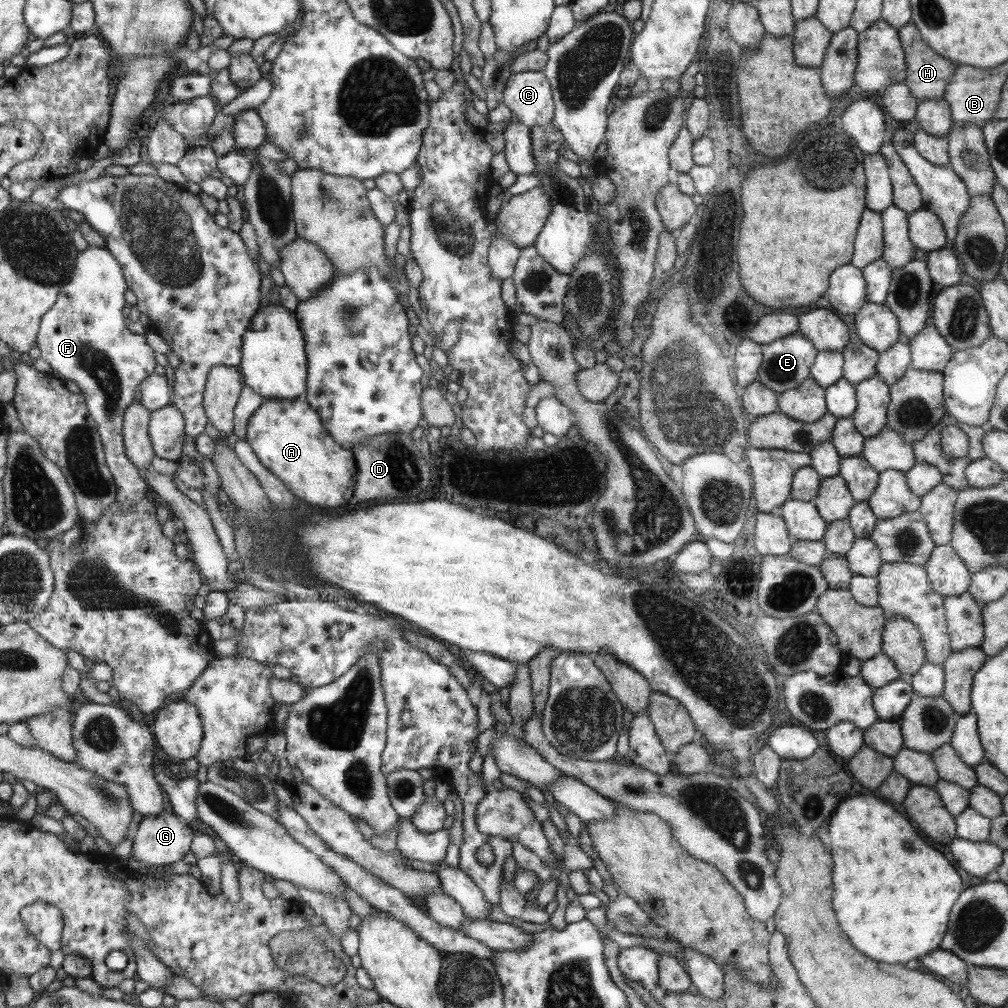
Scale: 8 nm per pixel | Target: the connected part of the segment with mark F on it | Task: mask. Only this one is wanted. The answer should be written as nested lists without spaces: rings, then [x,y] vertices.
[[[91,246],[81,253],[73,281],[65,286],[57,305],[45,316],[37,342],[42,352],[41,358],[48,361],[54,372],[58,373],[62,379],[76,382],[86,397],[89,409],[100,426],[108,464],[119,487],[117,501],[122,503],[124,513],[146,498],[149,489],[148,484],[140,477],[139,471],[134,463],[130,462],[125,451],[125,440],[122,434],[125,412],[132,405],[138,384],[154,373],[156,366],[155,352],[146,343],[146,338],[136,336],[136,334],[132,336],[130,332],[126,332],[128,328],[126,328],[122,308],[126,306],[124,293],[127,289],[128,283],[125,281],[122,263],[118,262],[107,247]]]

